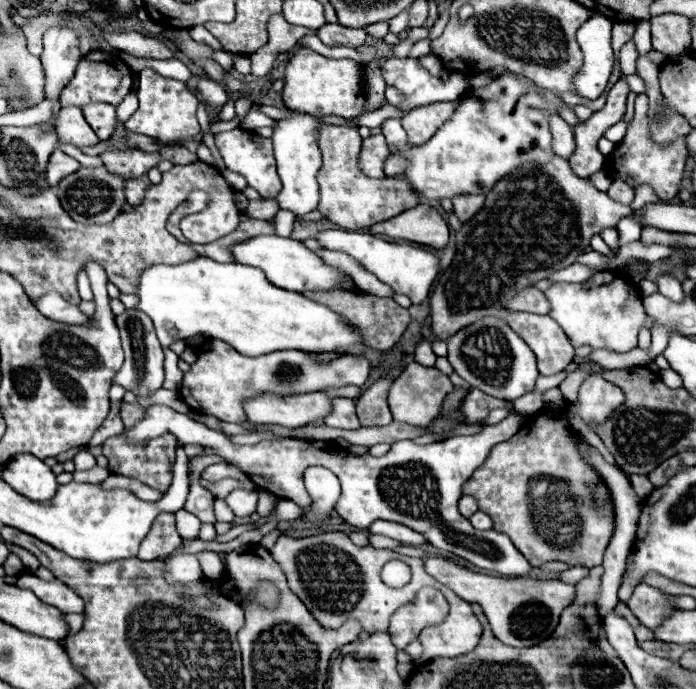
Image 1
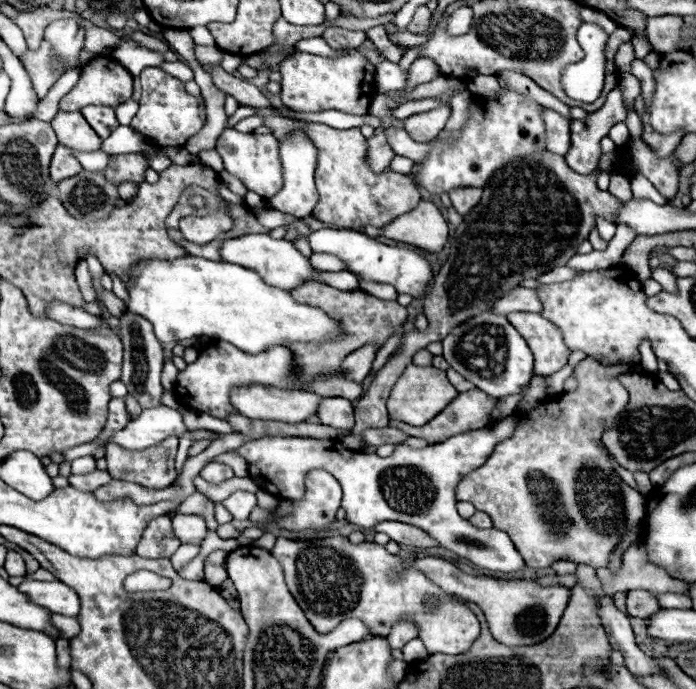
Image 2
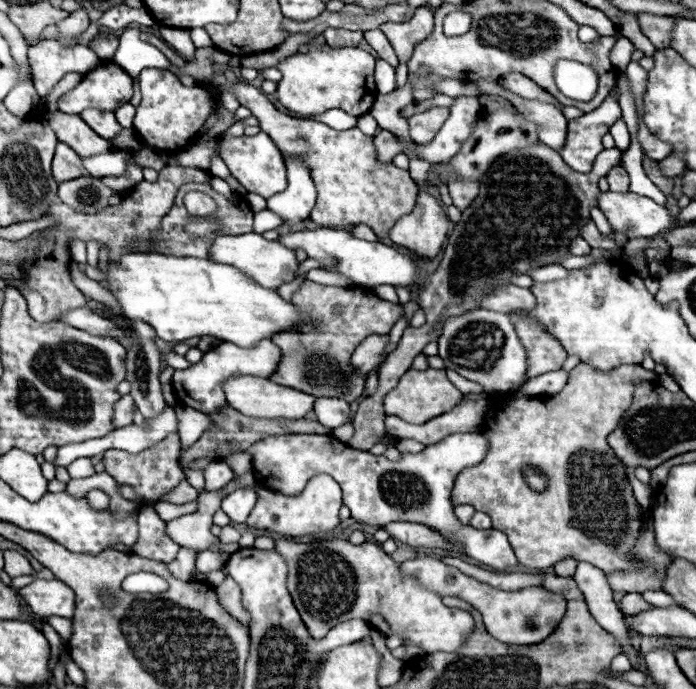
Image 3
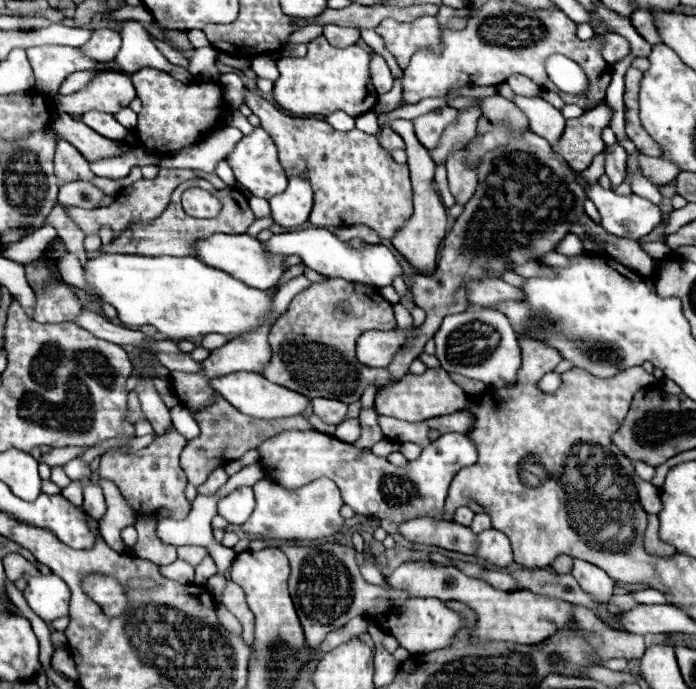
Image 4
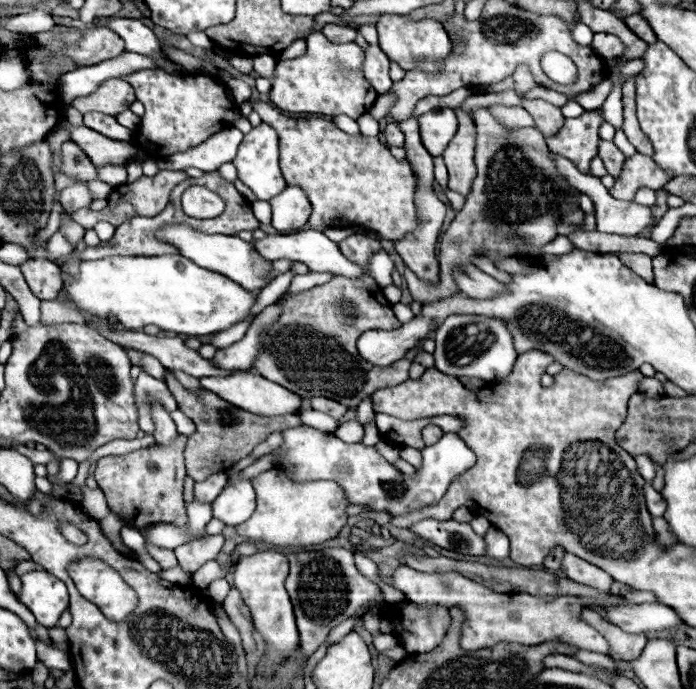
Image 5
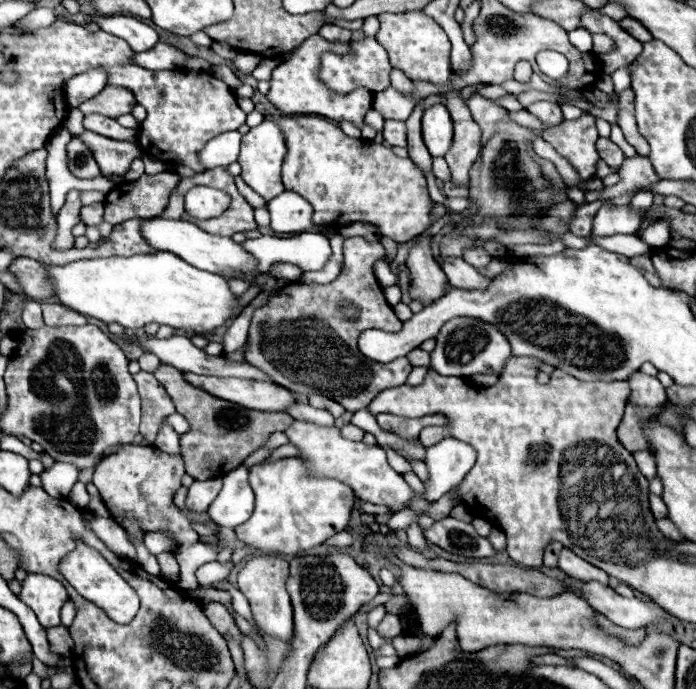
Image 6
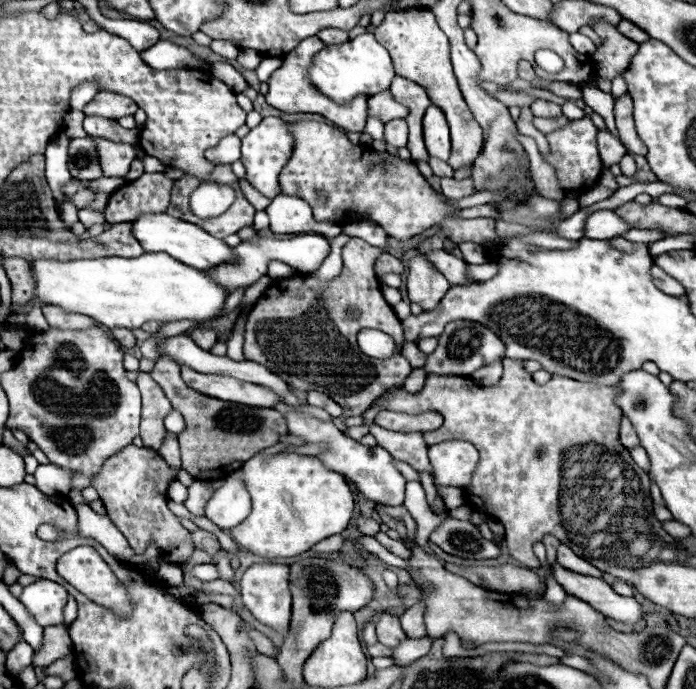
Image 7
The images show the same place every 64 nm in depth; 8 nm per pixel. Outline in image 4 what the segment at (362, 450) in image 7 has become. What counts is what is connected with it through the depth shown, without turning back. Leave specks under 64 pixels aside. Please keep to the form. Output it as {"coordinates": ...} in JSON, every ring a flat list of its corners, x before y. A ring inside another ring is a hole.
{"coordinates":[[288,430,270,438,258,448,264,474,276,484,296,490,316,478,332,478,348,504,358,516,378,518,386,522,406,522,414,518,434,518,442,522,448,488,458,470,478,462,478,448,466,434,444,434,428,444,422,454,408,462,406,468,390,464,386,458,374,456,366,448,356,448,334,436,316,430]]}

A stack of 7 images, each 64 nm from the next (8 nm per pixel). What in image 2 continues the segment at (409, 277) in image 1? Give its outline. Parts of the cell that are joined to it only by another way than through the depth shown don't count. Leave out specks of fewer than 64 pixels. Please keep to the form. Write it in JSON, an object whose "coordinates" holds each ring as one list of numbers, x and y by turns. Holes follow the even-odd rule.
{"coordinates":[[334,228,316,230,308,236,308,240,310,240,310,246,314,252,336,254,348,264,350,272,354,272,356,276,362,276,362,278,368,278,368,280,380,282,380,284,392,284,398,294,410,294,412,298,420,298,426,292,428,282,432,280,430,260,412,248,388,246,388,244,368,238,366,234,356,232,356,230,334,230]]}

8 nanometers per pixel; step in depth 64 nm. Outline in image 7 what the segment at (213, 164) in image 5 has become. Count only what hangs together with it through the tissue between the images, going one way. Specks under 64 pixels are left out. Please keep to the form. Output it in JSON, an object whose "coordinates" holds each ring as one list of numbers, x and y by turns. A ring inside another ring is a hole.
{"coordinates":[[228,134,216,146,208,148,204,156,208,162,214,164,232,164,240,160,240,138,236,134]]}

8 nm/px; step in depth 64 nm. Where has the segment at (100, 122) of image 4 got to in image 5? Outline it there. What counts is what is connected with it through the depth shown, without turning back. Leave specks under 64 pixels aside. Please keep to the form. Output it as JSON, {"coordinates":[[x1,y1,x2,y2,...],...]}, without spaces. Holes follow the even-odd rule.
{"coordinates":[[102,112,84,114,84,126,88,126,88,128,92,128,92,130,96,130,102,136,112,138,112,140,130,140,132,138,132,130,120,126,114,116,108,116]]}

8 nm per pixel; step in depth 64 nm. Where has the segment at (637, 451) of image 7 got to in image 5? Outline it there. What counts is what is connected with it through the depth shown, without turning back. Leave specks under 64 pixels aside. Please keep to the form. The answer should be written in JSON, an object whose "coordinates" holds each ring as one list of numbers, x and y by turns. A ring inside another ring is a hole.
{"coordinates":[[638,456,638,458,636,458,636,466,638,466,638,474,640,474,646,482,652,482,652,478,654,478,654,474,656,474,656,464,654,464,650,458,646,458,646,456]]}

